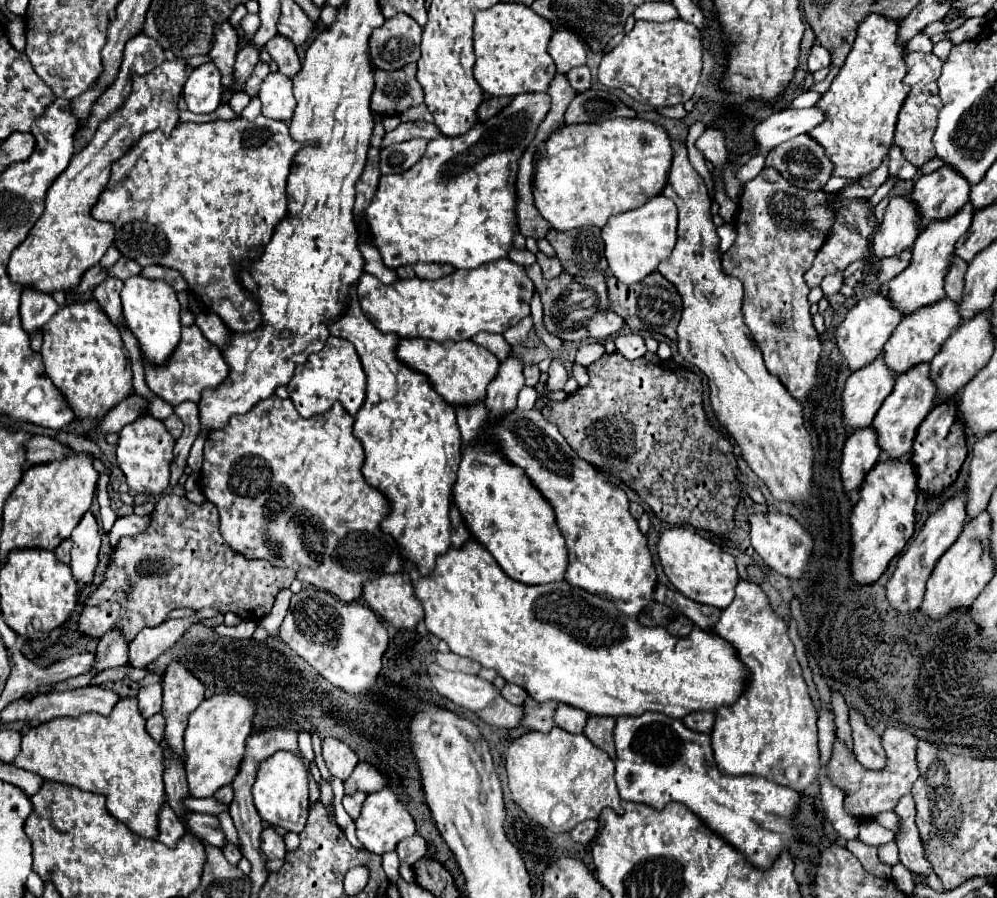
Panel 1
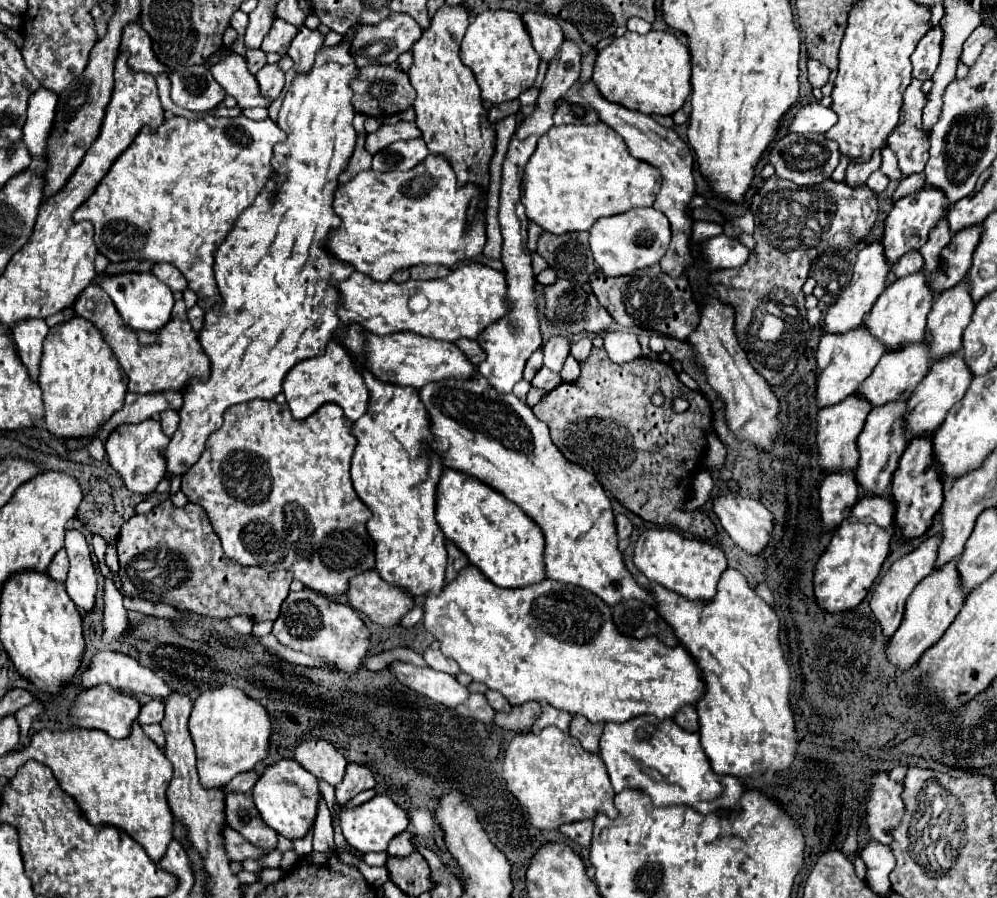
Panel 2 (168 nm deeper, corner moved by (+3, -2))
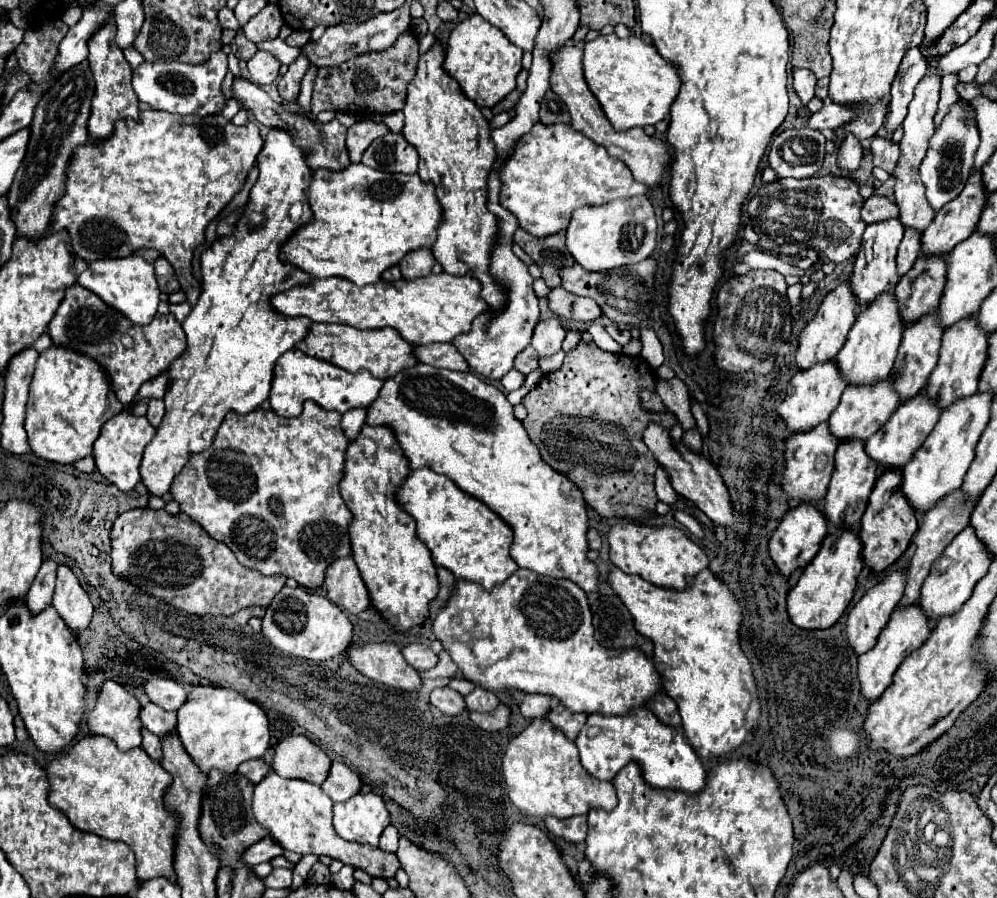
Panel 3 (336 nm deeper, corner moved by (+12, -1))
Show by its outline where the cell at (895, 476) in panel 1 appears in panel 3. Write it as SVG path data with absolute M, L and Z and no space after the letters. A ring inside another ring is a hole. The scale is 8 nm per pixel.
M837 528L835 534L827 536L821 544L821 550L817 556L807 564L803 570L797 586L789 592L787 596L787 614L789 620L803 630L825 630L831 628L845 608L849 606L855 586L857 586L857 576L863 568L861 560L861 544L859 536L851 530Z

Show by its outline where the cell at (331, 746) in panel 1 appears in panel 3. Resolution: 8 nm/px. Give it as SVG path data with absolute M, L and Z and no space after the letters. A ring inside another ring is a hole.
M307 736L283 738L273 756L273 772L281 778L297 778L323 784L331 768L331 758Z

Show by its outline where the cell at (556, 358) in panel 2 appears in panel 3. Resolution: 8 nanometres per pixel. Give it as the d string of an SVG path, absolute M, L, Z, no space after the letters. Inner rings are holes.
M549 318L549 320L541 320L535 326L531 346L539 352L539 356L549 356L549 354L555 354L557 350L561 350L563 338L565 338L565 328L563 328L561 320Z

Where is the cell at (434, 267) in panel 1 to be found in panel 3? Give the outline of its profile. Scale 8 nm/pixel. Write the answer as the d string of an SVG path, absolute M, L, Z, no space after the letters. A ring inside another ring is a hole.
M419 248L419 250L411 250L409 254L405 254L405 258L399 262L399 268L401 268L403 278L413 280L413 278L427 276L431 272L433 264L435 264L435 258L433 258L431 250Z

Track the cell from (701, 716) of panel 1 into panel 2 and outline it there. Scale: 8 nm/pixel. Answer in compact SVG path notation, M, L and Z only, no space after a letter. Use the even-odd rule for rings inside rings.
M682 707L682 709L674 715L674 721L676 721L682 729L686 729L686 731L698 731L698 729L700 729L696 707Z

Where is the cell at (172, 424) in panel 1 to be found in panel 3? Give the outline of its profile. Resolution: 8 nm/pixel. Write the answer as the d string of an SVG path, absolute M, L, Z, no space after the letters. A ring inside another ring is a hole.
M151 400L151 402L149 402L149 410L147 410L147 420L149 420L155 428L161 424L163 414L165 414L163 400Z

